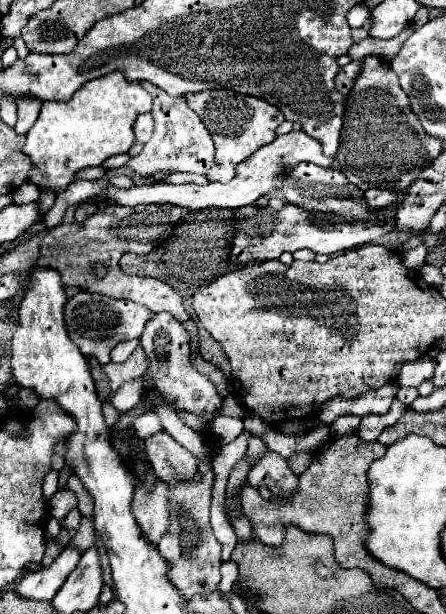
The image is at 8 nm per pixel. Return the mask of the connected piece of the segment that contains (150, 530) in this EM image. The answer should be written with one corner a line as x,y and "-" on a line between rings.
157,480
153,492
147,492
141,482
137,482
135,498
133,498
133,514
143,528
143,534
153,544
159,542
163,536
169,516
167,516
167,484

